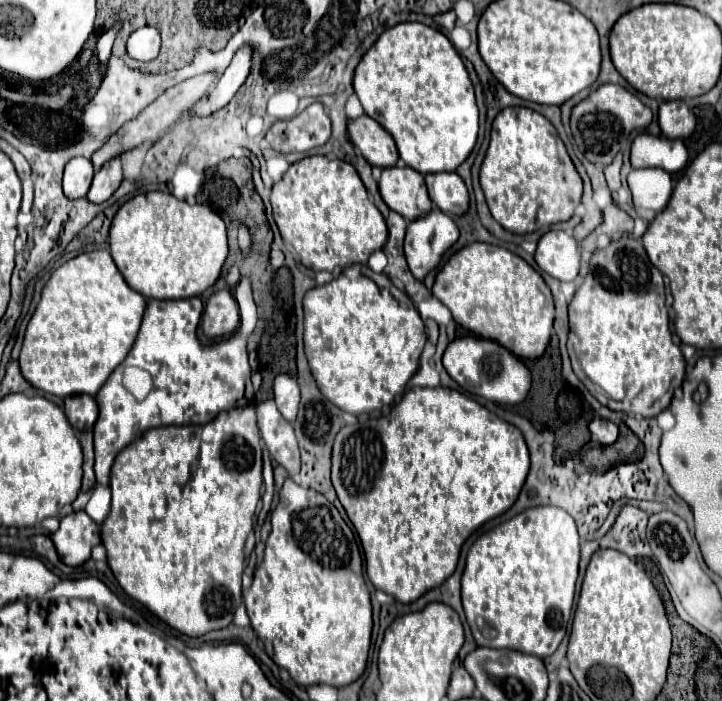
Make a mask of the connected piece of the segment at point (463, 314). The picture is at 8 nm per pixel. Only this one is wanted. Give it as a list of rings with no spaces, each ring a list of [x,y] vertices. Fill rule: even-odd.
[[[483,242],[469,244],[461,248],[457,254],[453,254],[451,260],[441,268],[431,292],[439,302],[443,302],[451,310],[455,322],[465,330],[473,332],[475,336],[505,346],[509,352],[515,352],[515,356],[521,360],[539,360],[545,354],[555,320],[553,294],[547,288],[541,274],[533,270],[517,254],[493,244],[483,244]]]

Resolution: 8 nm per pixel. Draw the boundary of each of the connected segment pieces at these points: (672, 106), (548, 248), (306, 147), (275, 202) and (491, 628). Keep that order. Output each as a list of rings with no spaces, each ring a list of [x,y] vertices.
[[[669,100],[659,108],[659,126],[663,136],[685,140],[695,130],[695,116],[683,100]]]
[[[551,230],[541,236],[535,260],[539,268],[551,274],[553,278],[559,278],[563,282],[573,282],[579,274],[581,252],[577,240],[571,234],[563,230]]]
[[[313,102],[301,114],[291,120],[275,122],[265,140],[277,152],[309,152],[317,146],[323,146],[331,136],[331,120],[325,112],[325,106]]]
[[[307,156],[291,164],[283,180],[273,186],[271,206],[283,240],[301,256],[301,264],[313,272],[365,264],[371,252],[381,250],[387,242],[385,218],[371,202],[357,170],[337,158]]]
[[[557,506],[527,508],[483,534],[467,554],[461,596],[479,646],[551,656],[567,634],[579,576],[575,520]]]

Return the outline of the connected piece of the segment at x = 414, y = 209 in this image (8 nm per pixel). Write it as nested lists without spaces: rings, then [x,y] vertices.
[[[407,166],[385,168],[379,180],[379,192],[385,204],[409,222],[425,216],[433,208],[423,176]]]

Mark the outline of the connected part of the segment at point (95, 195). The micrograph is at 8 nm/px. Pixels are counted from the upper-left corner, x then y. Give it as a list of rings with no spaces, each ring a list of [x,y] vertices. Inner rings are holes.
[[[113,158],[95,174],[93,184],[87,192],[87,200],[95,202],[95,204],[107,202],[113,196],[113,192],[119,188],[121,180],[123,180],[121,162],[119,162],[119,158]]]

